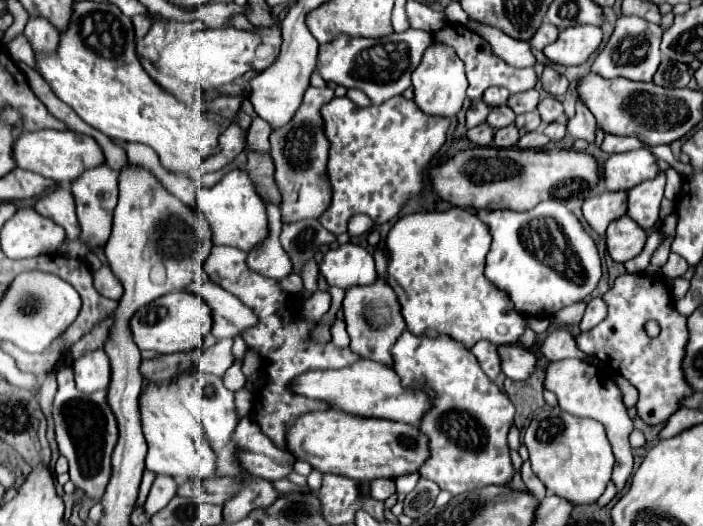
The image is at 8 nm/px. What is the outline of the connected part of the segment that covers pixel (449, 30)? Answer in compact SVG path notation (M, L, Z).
M446 22L444 28L434 32L432 36L434 36L436 42L452 46L456 50L456 54L460 56L460 60L466 64L466 78L468 78L466 94L468 94L470 100L482 98L484 90L490 88L490 86L502 86L502 88L508 88L510 94L518 94L518 92L534 88L534 84L536 84L534 68L512 68L512 66L508 66L504 60L500 60L498 56L492 54L492 50L486 44L486 40L482 40L476 32L472 32L466 26L460 26L460 24L454 24L454 22Z

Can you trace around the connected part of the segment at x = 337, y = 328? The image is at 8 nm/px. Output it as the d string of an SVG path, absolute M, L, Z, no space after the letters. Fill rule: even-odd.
M336 318L334 324L332 324L332 344L336 344L338 348L346 348L350 344L348 332L346 332L346 324L340 318Z

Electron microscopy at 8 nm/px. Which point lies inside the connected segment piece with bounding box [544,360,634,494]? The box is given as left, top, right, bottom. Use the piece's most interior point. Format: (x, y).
(580, 391)

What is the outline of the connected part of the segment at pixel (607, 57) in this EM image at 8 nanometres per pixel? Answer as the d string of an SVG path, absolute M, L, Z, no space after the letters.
M620 16L612 38L604 46L604 50L598 54L598 58L594 60L592 72L600 74L604 78L624 76L630 80L650 82L660 64L660 40L662 40L660 26L640 20L638 16Z

